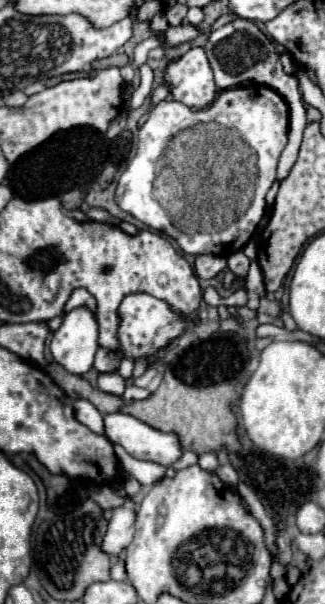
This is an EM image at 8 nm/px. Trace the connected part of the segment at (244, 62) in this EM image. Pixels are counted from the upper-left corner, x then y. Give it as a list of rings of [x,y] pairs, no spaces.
[[[235,18],[233,22],[217,28],[211,32],[207,44],[205,44],[205,52],[209,58],[209,64],[213,68],[215,74],[215,84],[225,90],[237,84],[243,84],[247,80],[253,80],[257,84],[269,86],[275,92],[279,92],[289,106],[289,144],[285,146],[281,158],[279,158],[279,166],[277,166],[277,180],[285,180],[297,160],[297,152],[301,146],[301,138],[303,138],[303,130],[307,126],[307,118],[305,118],[305,108],[303,108],[303,98],[299,92],[299,82],[295,80],[295,76],[287,76],[281,68],[281,60],[279,54],[275,50],[275,44],[267,38],[267,34],[255,26],[251,20],[243,20],[243,18]]]

